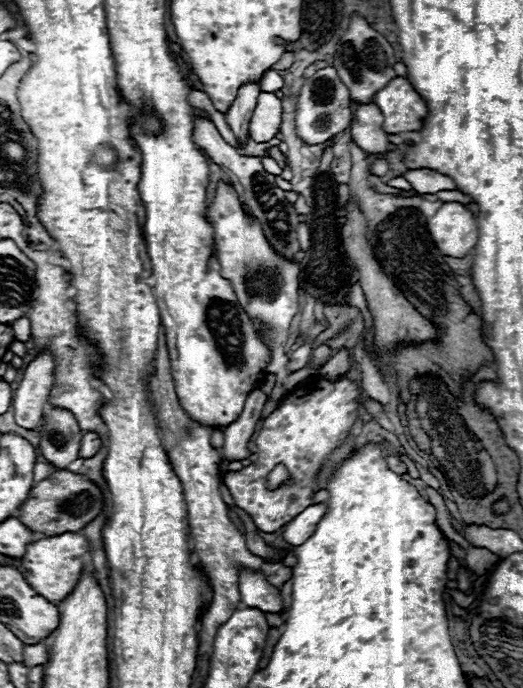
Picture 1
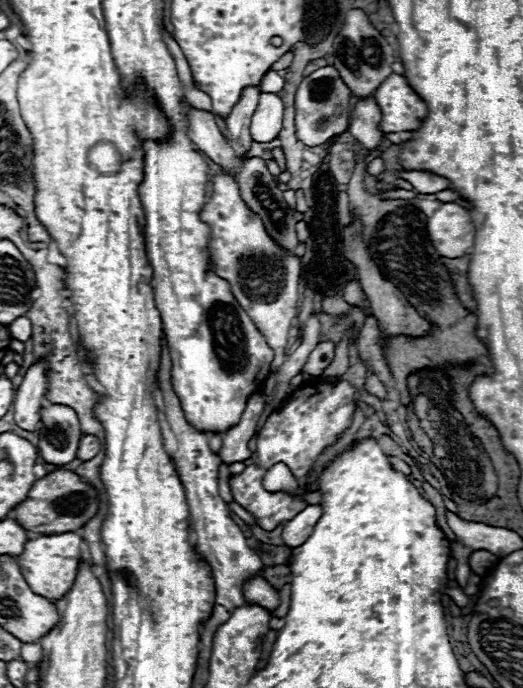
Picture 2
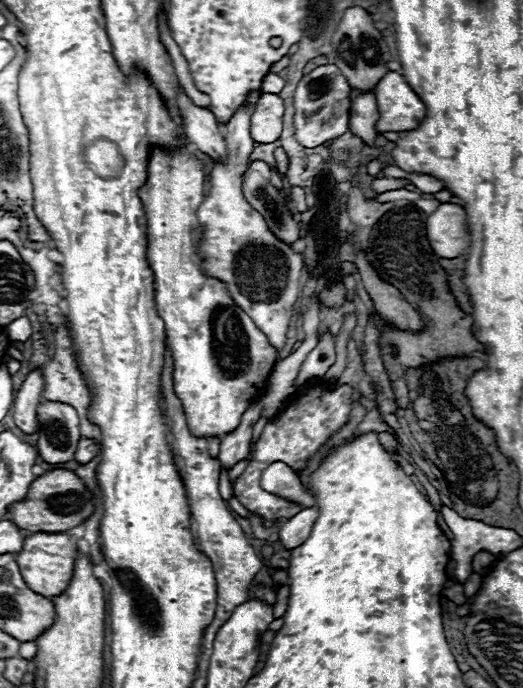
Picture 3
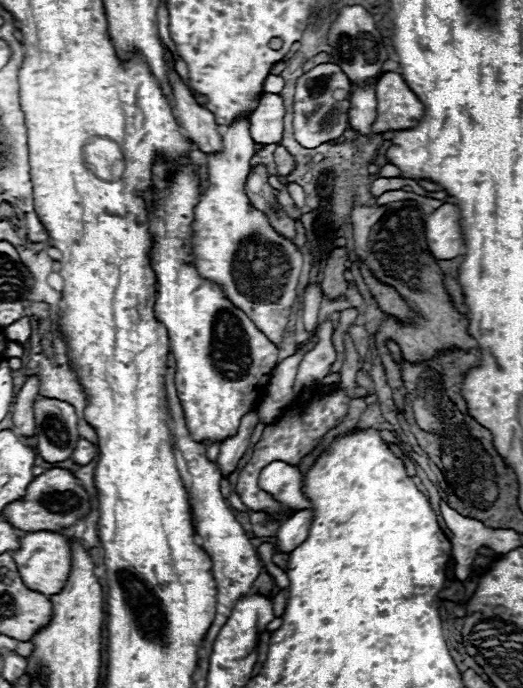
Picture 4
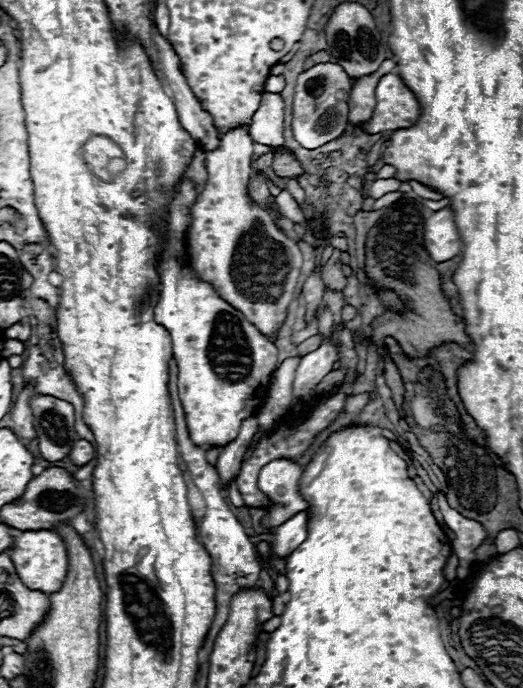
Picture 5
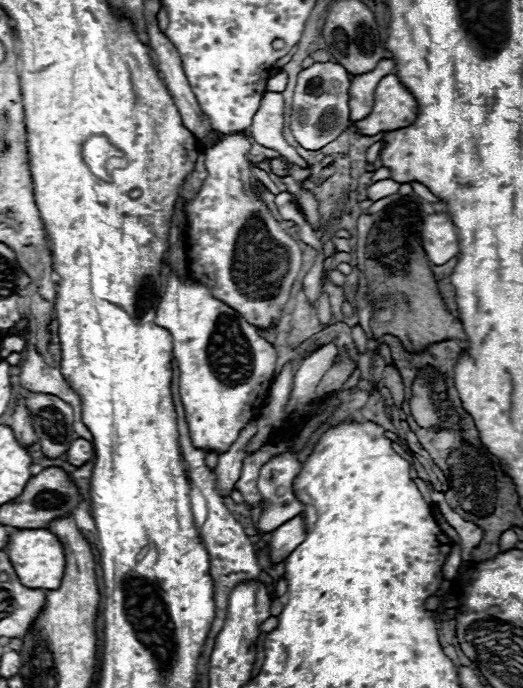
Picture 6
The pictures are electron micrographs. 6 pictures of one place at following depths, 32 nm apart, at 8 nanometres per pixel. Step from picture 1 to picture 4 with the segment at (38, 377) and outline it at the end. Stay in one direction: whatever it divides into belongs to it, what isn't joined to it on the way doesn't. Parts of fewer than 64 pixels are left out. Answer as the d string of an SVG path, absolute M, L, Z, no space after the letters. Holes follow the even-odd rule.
M32 376L24 382L22 390L18 392L14 406L12 406L12 420L16 426L16 432L20 432L20 436L34 436L36 434L36 424L34 424L34 410L32 410L32 402L38 398L38 378Z

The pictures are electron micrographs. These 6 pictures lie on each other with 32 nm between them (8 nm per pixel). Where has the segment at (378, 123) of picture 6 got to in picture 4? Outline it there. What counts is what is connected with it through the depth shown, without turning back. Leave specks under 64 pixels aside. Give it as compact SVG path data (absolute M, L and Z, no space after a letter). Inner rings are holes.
M386 72L376 84L376 120L372 132L414 128L422 118L422 102L410 92L406 82L396 72Z

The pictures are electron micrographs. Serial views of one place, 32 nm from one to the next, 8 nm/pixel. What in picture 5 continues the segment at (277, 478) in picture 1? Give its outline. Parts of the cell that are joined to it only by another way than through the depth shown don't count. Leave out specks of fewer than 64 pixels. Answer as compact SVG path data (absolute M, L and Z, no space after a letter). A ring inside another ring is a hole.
M276 458L260 470L258 488L274 504L260 522L264 528L276 528L290 520L290 516L306 510L306 502L298 496L300 472L300 464L288 458Z

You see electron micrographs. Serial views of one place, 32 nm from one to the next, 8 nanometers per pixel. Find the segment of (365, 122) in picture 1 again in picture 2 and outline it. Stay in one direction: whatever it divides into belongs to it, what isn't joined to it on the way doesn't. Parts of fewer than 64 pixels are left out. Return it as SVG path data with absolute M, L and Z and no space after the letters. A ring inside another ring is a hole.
M374 96L358 98L352 108L350 116L350 134L368 150L380 148L380 142L384 138L384 132L378 130L378 124L382 120L380 108L374 100Z

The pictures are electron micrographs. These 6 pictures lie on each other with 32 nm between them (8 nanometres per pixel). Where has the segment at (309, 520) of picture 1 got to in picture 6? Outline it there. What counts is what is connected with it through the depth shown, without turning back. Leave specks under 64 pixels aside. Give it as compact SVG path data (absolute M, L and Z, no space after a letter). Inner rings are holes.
M294 516L292 520L288 520L286 524L282 524L280 528L276 528L270 534L270 542L268 542L268 558L272 564L282 562L298 544L302 544L302 540L306 538L306 532L302 528L302 516Z

